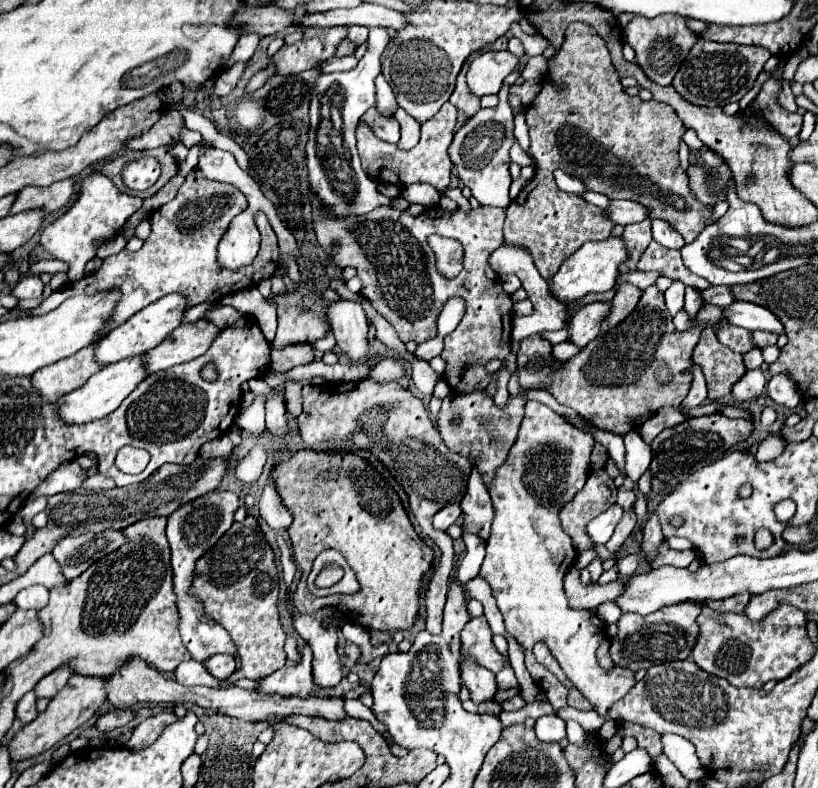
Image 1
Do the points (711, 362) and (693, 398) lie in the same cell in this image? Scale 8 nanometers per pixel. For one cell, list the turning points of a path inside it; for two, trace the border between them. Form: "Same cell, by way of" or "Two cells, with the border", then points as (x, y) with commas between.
Two cells, with the border (693, 363), (697, 363), (698, 365), (702, 366), (702, 371), (704, 372), (704, 377), (707, 383), (707, 397)

